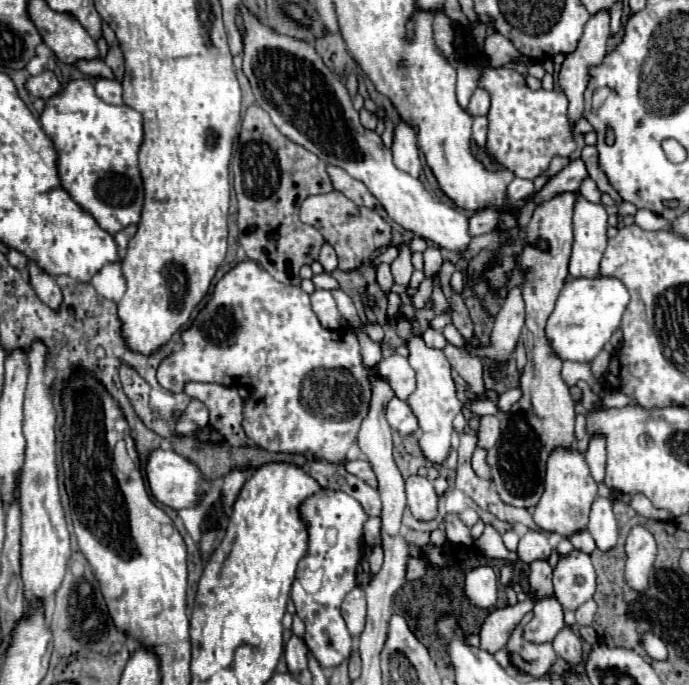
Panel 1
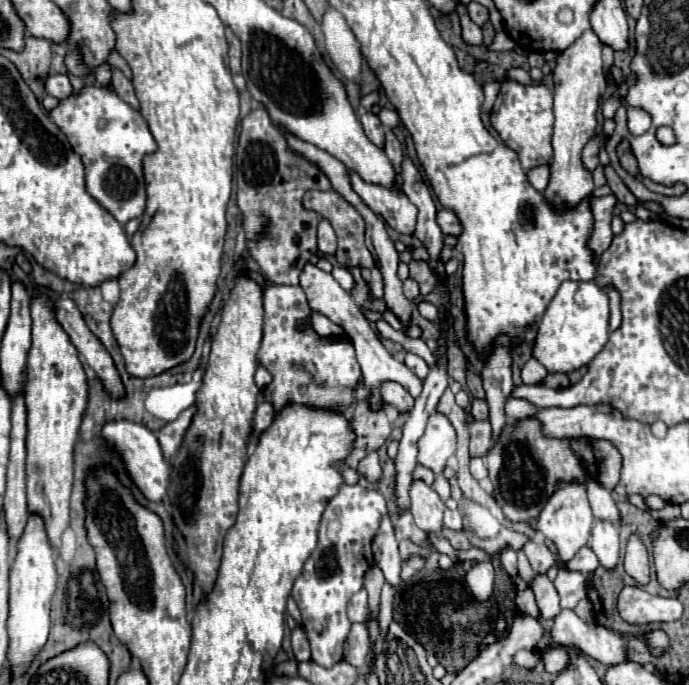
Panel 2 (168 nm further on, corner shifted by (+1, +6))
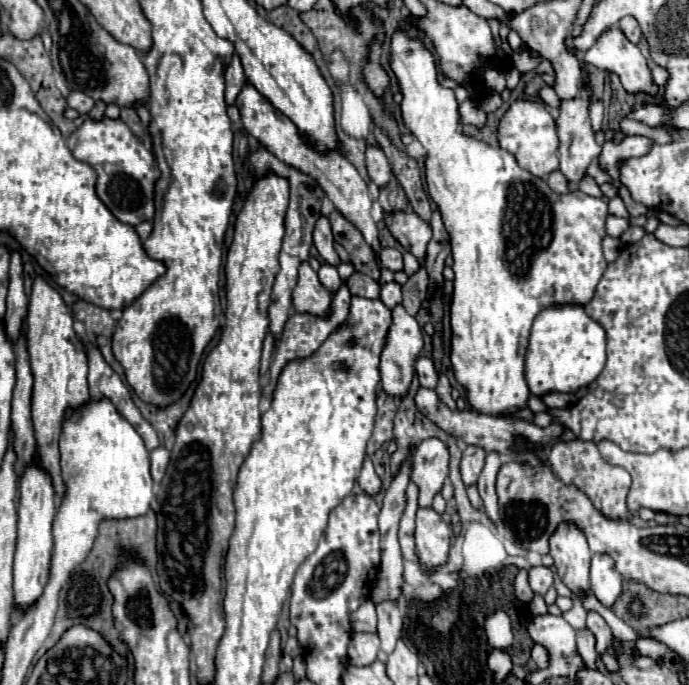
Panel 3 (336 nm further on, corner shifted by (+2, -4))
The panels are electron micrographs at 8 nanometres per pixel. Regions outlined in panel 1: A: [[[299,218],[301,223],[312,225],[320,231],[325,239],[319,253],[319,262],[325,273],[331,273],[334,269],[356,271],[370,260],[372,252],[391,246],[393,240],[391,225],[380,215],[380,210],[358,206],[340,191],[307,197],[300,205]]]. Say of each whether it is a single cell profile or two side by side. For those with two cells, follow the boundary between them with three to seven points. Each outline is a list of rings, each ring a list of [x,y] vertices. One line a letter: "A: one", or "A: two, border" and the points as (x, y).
A: two, border (325, 242), (327, 241), (334, 250), (337, 268)

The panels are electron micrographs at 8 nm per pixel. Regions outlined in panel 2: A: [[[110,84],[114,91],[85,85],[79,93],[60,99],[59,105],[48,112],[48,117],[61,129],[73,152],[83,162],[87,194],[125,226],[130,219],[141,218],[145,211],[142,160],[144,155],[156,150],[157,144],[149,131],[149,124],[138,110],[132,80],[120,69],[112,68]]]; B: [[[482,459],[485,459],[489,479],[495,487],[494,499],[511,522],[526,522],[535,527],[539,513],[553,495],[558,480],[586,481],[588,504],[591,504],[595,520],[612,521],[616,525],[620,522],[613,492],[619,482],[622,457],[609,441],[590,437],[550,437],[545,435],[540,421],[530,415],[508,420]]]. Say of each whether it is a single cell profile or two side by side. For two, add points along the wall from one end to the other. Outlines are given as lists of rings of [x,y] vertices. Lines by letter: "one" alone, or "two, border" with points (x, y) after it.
A: two, border (113, 92), (116, 92), (132, 108), (137, 109)
B: two, border (571, 438), (570, 448), (580, 461), (581, 466), (591, 477), (612, 493)

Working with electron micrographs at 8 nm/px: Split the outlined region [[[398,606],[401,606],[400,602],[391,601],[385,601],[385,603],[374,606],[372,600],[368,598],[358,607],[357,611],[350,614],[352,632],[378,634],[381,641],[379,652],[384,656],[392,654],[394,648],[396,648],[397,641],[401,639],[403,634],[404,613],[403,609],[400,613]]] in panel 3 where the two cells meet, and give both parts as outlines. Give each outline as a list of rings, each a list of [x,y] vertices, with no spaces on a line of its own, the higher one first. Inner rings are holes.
[[[367,599],[350,614],[352,632],[377,634],[377,611],[371,599]]]
[[[385,601],[375,606],[377,611],[377,634],[380,638],[379,652],[386,656],[392,654],[397,641],[403,634],[404,613],[398,609],[400,602]]]

